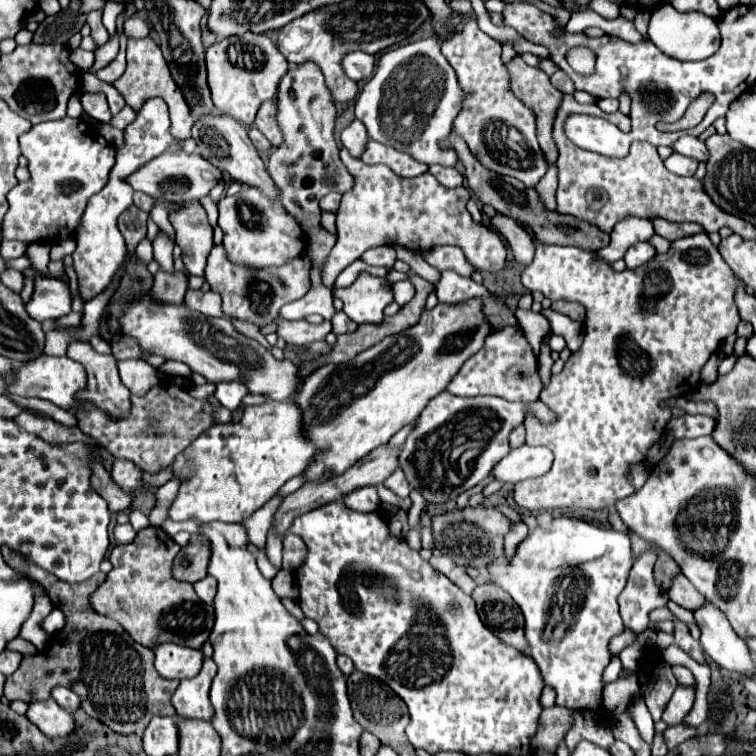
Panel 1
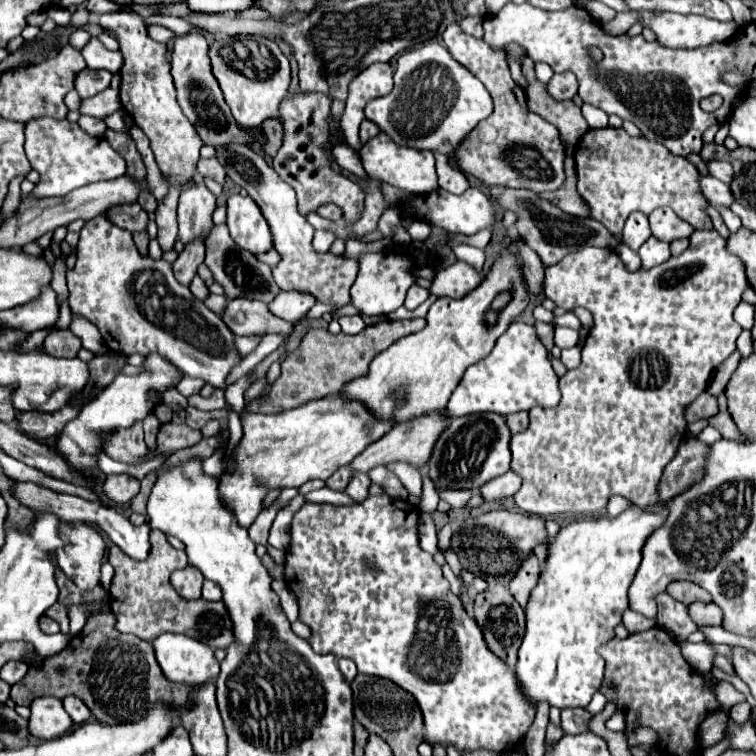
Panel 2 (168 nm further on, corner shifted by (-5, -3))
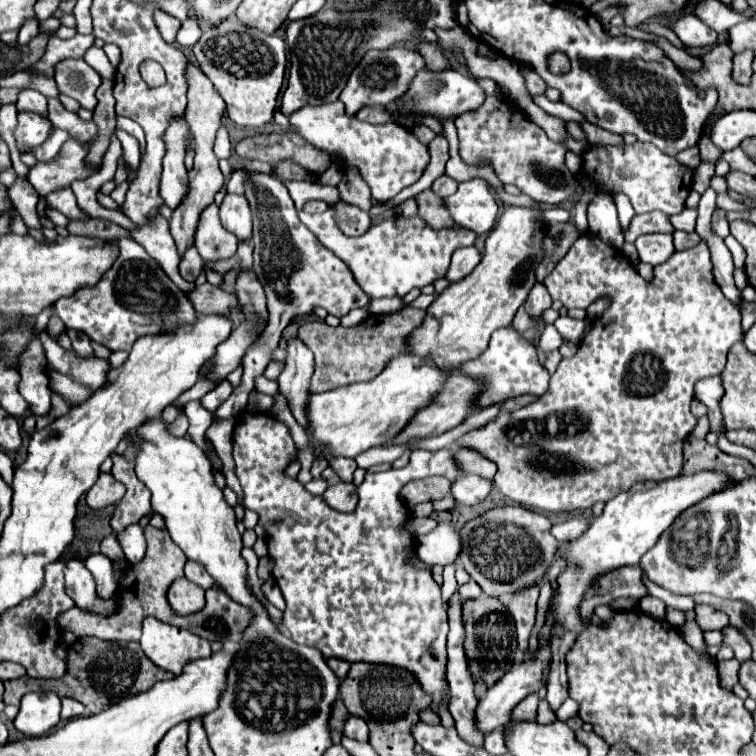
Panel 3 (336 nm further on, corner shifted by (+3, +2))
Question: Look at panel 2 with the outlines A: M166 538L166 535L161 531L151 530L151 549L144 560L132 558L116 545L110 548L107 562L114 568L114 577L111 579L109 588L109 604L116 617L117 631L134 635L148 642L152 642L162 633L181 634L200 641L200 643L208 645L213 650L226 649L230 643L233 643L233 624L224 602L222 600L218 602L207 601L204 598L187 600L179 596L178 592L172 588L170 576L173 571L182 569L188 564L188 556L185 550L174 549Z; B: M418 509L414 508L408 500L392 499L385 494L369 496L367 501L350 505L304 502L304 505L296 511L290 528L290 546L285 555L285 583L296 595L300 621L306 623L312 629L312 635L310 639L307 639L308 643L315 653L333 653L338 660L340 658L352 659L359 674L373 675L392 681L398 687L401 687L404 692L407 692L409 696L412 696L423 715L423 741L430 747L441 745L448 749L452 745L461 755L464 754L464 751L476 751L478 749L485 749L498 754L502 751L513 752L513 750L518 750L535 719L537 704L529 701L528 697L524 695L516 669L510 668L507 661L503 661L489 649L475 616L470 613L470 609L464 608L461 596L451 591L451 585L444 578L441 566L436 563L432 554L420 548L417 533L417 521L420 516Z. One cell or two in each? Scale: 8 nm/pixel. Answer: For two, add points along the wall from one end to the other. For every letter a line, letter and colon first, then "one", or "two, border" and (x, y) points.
A: one
B: one

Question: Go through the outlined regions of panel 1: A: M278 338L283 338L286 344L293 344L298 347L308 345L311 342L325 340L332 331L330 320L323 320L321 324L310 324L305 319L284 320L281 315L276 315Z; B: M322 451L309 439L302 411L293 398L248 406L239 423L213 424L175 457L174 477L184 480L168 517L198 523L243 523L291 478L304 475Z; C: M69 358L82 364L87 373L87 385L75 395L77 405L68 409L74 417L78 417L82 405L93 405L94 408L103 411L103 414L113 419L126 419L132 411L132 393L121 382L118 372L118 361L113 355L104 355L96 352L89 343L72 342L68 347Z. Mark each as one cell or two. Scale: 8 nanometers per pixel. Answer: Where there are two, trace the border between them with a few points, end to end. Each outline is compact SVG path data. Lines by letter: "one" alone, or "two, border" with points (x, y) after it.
A: one
B: one
C: one

